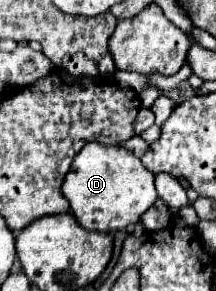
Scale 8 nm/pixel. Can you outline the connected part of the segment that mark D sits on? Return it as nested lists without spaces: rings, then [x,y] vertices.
[[[91,142],[91,144],[85,144],[81,148],[81,152],[73,158],[71,170],[67,172],[65,182],[63,182],[63,194],[67,196],[67,200],[71,204],[73,216],[85,230],[115,232],[115,230],[127,228],[129,224],[139,222],[141,214],[153,206],[153,202],[157,200],[153,180],[155,180],[155,176],[141,164],[141,160],[135,154],[131,154],[129,150],[125,150],[123,146],[105,146],[99,142]]]

